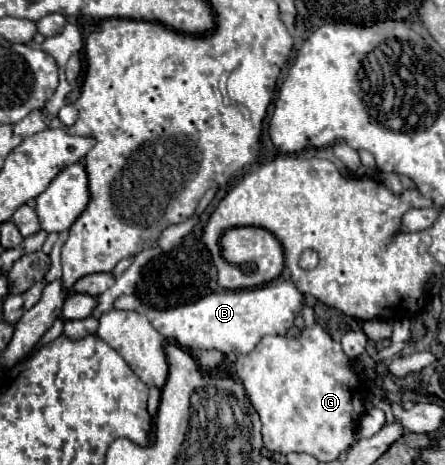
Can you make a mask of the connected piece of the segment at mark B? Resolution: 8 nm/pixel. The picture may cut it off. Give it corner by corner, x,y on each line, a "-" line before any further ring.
291,281
267,283
255,289
211,293
199,301
175,309
149,309
147,319
167,339
189,353
217,349
223,353
245,355
255,349
265,335
285,335
295,315
303,307
303,295

